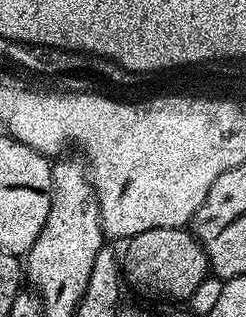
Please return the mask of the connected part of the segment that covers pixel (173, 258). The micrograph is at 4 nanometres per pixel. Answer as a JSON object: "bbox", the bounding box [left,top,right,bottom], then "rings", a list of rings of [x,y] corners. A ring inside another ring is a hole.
{"bbox":[121,227,210,298],"rings":[[[159,227],[129,237],[122,250],[121,273],[128,283],[156,296],[186,298],[192,295],[210,274],[208,256],[200,241],[186,228]]]}

